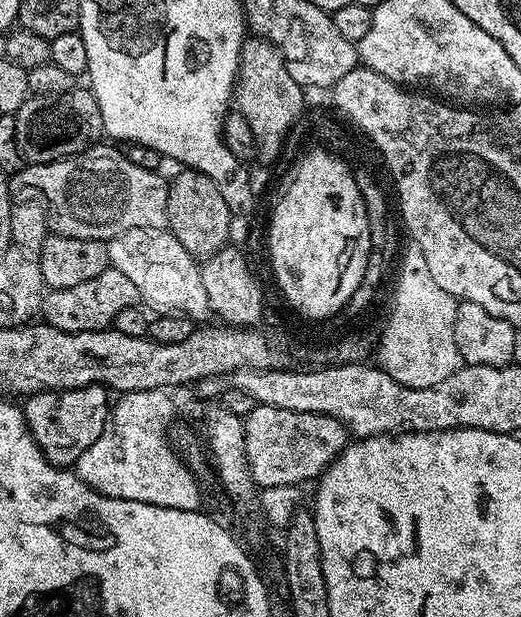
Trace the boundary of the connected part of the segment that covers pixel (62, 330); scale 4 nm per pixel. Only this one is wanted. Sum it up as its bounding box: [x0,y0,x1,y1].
[42,268,140,334]

